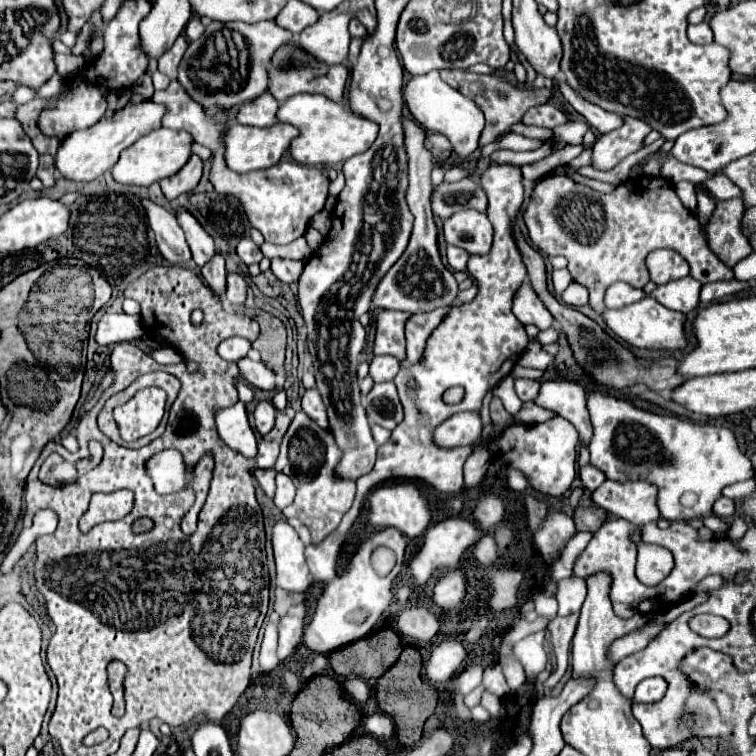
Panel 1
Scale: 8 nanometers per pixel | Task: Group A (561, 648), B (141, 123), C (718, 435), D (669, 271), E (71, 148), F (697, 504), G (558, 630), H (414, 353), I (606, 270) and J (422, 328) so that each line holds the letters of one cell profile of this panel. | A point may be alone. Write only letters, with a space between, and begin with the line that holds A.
A G
B E
C F
D
H J
I

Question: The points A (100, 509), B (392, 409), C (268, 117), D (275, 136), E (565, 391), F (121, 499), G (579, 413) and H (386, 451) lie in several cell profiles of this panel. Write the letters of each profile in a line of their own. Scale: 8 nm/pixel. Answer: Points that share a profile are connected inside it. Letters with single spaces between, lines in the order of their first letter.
A F
B
C
D
E G
H

